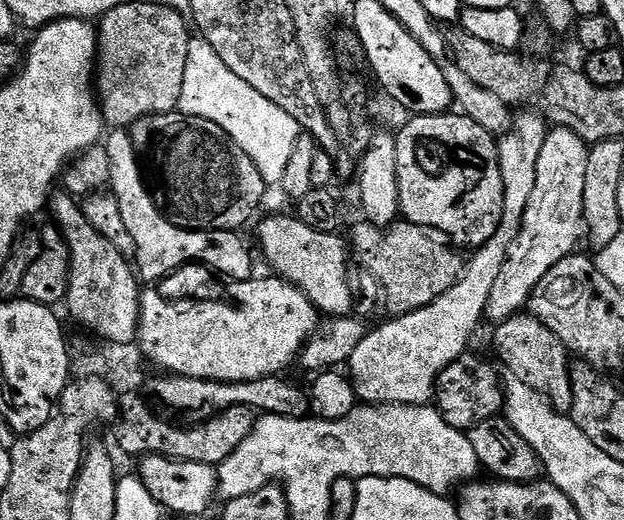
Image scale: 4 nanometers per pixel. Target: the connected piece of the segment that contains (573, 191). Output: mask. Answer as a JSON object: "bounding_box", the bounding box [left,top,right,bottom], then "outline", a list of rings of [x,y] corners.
{"bounding_box":[486,126,589,324],"outline":[[[561,126],[549,129],[546,144],[542,144],[542,156],[538,156],[538,180],[520,225],[520,235],[514,240],[506,264],[502,264],[502,272],[498,272],[498,281],[490,292],[486,318],[492,324],[505,322],[521,313],[546,272],[577,253],[579,246],[576,245],[586,234],[582,191],[586,185],[589,149],[589,143],[583,142],[574,132]]]}

